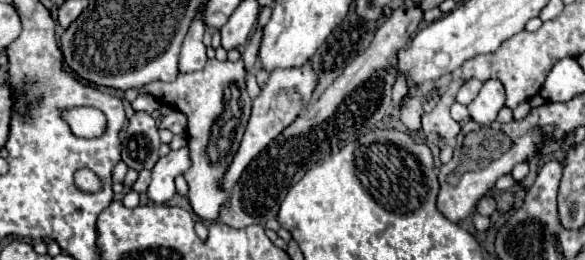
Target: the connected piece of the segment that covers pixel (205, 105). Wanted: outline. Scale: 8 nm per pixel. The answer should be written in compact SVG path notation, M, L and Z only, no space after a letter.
M216 58L192 74L180 74L174 82L152 82L138 90L138 94L152 94L160 102L174 106L176 110L188 116L188 150L192 166L186 170L188 200L194 212L206 222L216 222L220 206L226 202L226 196L218 190L218 180L226 172L230 158L236 154L236 148L242 140L246 122L250 118L252 100L244 84L244 64L238 62L218 62Z

